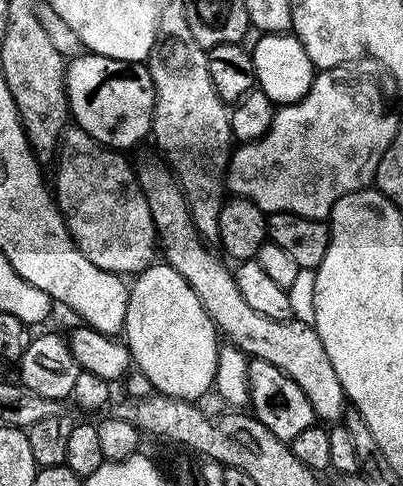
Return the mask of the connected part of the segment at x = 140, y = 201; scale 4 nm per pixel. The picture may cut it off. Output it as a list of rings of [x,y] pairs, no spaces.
[[[76,126],[66,127],[65,131],[61,133],[59,141],[59,159],[56,161],[57,164],[57,188],[55,187],[55,199],[58,208],[61,209],[62,216],[65,217],[65,225],[69,228],[69,232],[73,235],[73,240],[77,244],[77,249],[86,256],[86,258],[92,262],[96,268],[102,268],[104,272],[110,274],[136,274],[148,268],[150,264],[154,263],[155,260],[155,249],[158,247],[159,241],[157,233],[153,227],[153,219],[151,218],[151,210],[147,206],[147,198],[143,194],[141,184],[137,181],[137,173],[134,165],[129,165],[124,160],[120,151],[107,148],[104,144],[100,144],[95,138],[91,138],[91,134],[84,132],[82,128]]]

